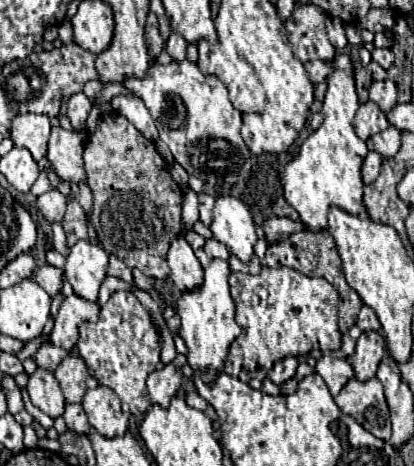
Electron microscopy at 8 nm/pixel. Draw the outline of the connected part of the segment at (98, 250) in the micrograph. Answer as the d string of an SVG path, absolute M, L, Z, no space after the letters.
M78 241L66 259L64 275L74 293L86 301L98 299L98 289L106 277L108 253L100 245Z

